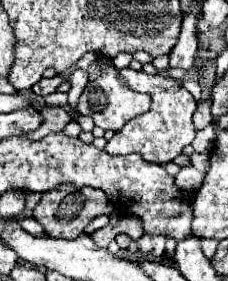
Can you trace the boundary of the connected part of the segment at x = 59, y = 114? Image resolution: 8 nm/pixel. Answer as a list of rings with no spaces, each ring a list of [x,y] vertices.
[[[45,107],[41,111],[41,117],[43,117],[43,123],[33,133],[25,133],[23,137],[27,137],[27,139],[43,139],[49,133],[61,131],[71,121],[71,115],[63,107]]]

